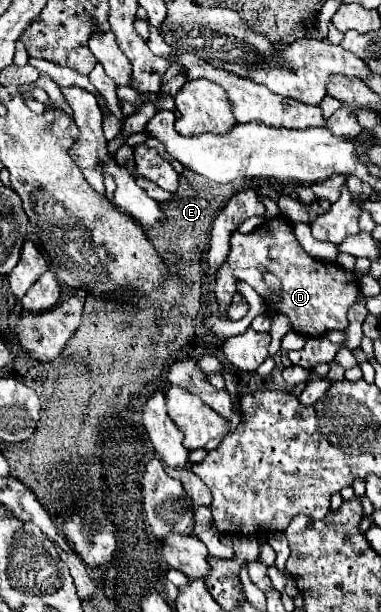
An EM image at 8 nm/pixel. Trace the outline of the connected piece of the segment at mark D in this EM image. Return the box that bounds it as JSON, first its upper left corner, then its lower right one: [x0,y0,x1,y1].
[216,216,360,338]

